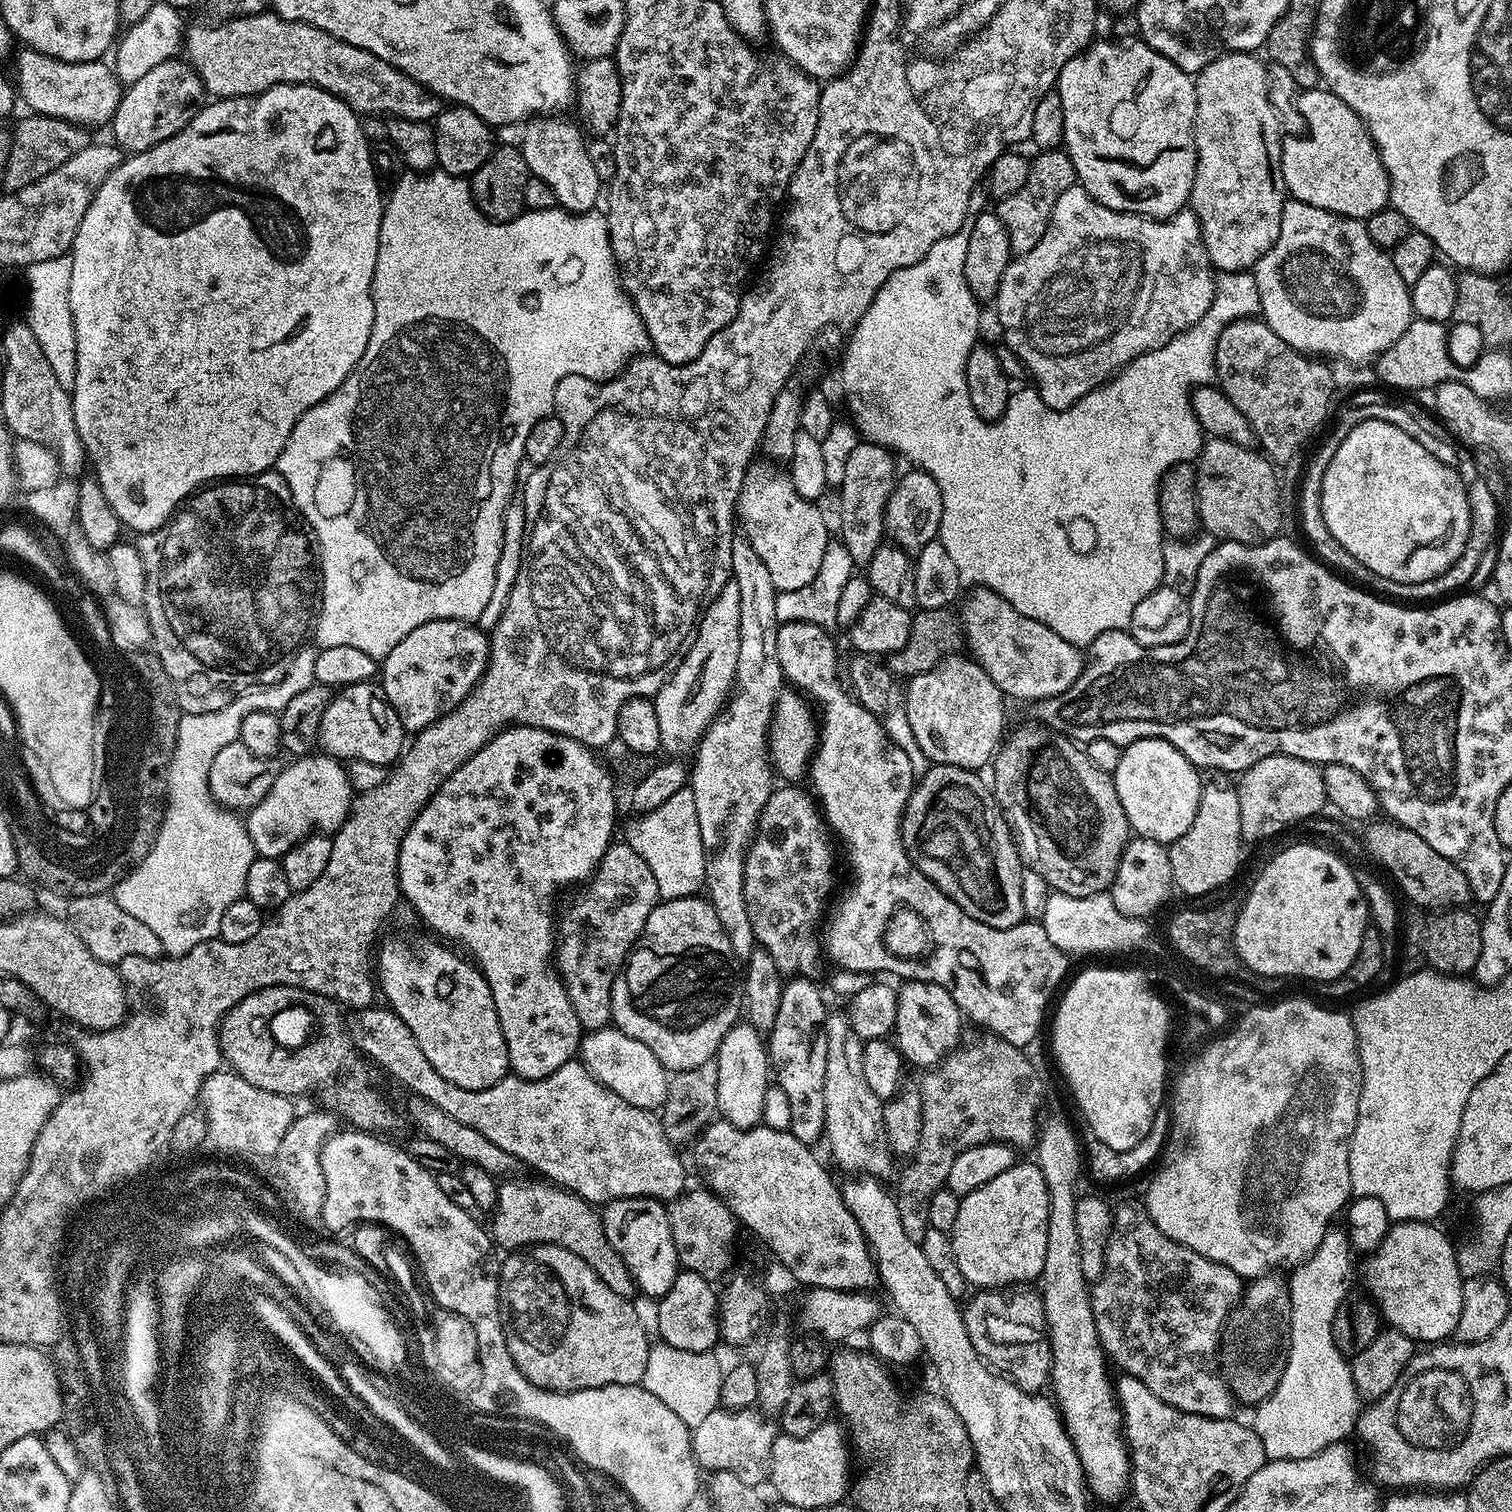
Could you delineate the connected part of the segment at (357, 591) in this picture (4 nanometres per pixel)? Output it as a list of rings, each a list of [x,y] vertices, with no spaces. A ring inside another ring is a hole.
[[[408,170],[403,174],[405,176],[397,178],[392,193],[387,193],[384,201],[378,262],[374,266],[374,278],[372,279],[374,326],[370,330],[370,342],[366,342],[366,354],[362,354],[358,366],[354,366],[354,370],[345,378],[342,386],[338,386],[338,390],[331,392],[325,400],[318,402],[313,408],[306,410],[306,414],[300,416],[282,450],[282,454],[276,459],[274,465],[275,471],[279,472],[280,477],[290,486],[290,494],[296,503],[296,511],[300,513],[306,521],[307,527],[314,533],[314,540],[318,545],[318,572],[322,577],[322,595],[318,601],[318,615],[314,620],[314,636],[316,632],[317,640],[315,643],[320,648],[354,646],[357,650],[362,650],[362,654],[370,654],[378,662],[383,661],[384,657],[390,654],[390,650],[394,650],[394,646],[398,646],[398,642],[402,642],[402,638],[406,638],[406,634],[410,634],[410,630],[418,630],[418,626],[422,626],[426,622],[434,622],[435,620],[479,621],[482,610],[486,607],[486,602],[490,602],[490,594],[494,594],[494,574],[498,570],[498,558],[504,545],[504,509],[508,506],[508,499],[514,494],[515,488],[512,487],[516,484],[516,471],[519,470],[520,464],[525,463],[526,437],[530,435],[530,429],[533,428],[534,422],[549,415],[550,409],[554,405],[554,390],[558,386],[558,382],[562,382],[562,378],[566,378],[570,374],[578,374],[582,378],[601,382],[611,380],[613,376],[619,376],[624,371],[629,360],[647,353],[650,348],[642,318],[636,312],[635,306],[628,299],[624,289],[620,287],[616,259],[612,256],[612,247],[610,246],[608,217],[603,211],[593,210],[573,214],[565,212],[563,208],[557,206],[550,210],[534,210],[533,212],[525,210],[513,220],[497,222],[480,213],[480,207],[476,205],[476,199],[472,197],[471,183],[465,177],[451,176],[439,170],[423,174]]]

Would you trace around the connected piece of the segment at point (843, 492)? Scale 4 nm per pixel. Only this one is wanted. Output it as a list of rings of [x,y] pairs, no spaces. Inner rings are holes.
[[[857,441],[846,458],[845,473],[838,486],[840,492],[840,542],[849,551],[853,565],[864,568],[874,556],[874,551],[884,543],[885,504],[898,479],[897,461],[893,453],[880,444]]]

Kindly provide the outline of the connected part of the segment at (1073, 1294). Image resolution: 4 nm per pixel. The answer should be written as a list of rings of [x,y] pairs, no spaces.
[[[1047,1116],[1038,1124],[1034,1162],[1042,1170],[1042,1178],[1046,1178],[1050,1198],[1046,1266],[1040,1275],[1044,1288],[1039,1289],[1039,1294],[1044,1300],[1052,1346],[1051,1395],[1058,1405],[1068,1437],[1076,1447],[1087,1491],[1104,1504],[1116,1504],[1124,1495],[1129,1495],[1132,1462],[1122,1435],[1124,1414],[1116,1401],[1113,1377],[1108,1377],[1110,1360],[1094,1326],[1090,1282],[1082,1274],[1082,1249],[1078,1247],[1076,1221],[1076,1175],[1080,1166],[1082,1170],[1082,1148],[1080,1144],[1076,1145],[1076,1136],[1062,1117]]]

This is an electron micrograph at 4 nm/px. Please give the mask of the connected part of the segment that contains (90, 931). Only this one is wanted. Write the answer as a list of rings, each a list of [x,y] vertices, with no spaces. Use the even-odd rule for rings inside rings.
[[[101,894],[97,896],[73,896],[67,901],[67,919],[72,929],[82,938],[82,946],[98,958],[98,962],[118,966],[126,958],[150,958],[151,960],[165,955],[162,942],[154,935],[150,926],[138,922],[118,906],[118,902],[111,895]]]

